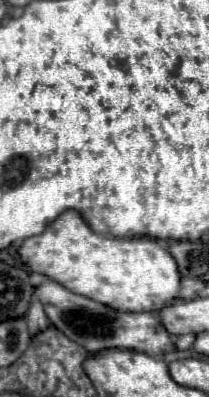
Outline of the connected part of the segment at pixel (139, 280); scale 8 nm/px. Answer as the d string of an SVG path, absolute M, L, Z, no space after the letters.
M79 211L61 213L41 235L25 239L17 253L31 271L47 275L69 291L97 299L115 311L157 311L173 303L179 293L177 263L159 241L95 235Z

